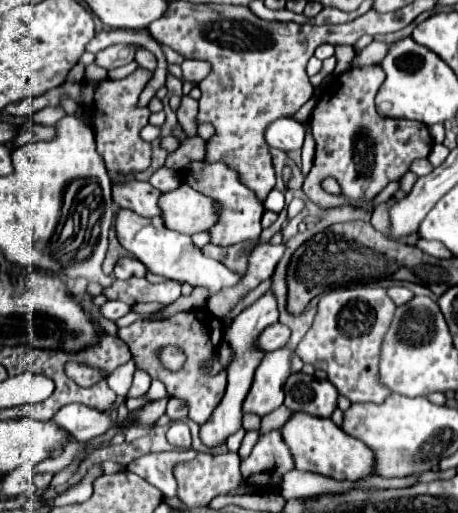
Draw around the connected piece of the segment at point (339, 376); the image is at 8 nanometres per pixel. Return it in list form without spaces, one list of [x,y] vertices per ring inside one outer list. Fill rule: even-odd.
[[[374,284],[336,287],[325,291],[318,301],[318,313],[312,327],[296,347],[296,355],[304,363],[312,363],[328,373],[340,395],[346,395],[352,403],[372,401],[382,403],[390,391],[378,385],[378,349],[382,345],[382,333],[394,317],[394,301],[386,297],[386,289]]]

